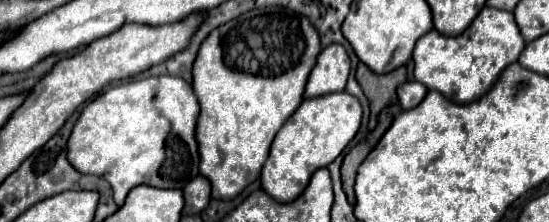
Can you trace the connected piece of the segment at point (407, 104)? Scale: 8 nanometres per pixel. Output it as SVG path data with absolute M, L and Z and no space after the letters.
M408 81L408 83L404 83L404 85L398 87L398 99L400 99L400 103L402 103L404 109L412 109L412 107L416 107L424 99L426 91L428 89L422 83Z

